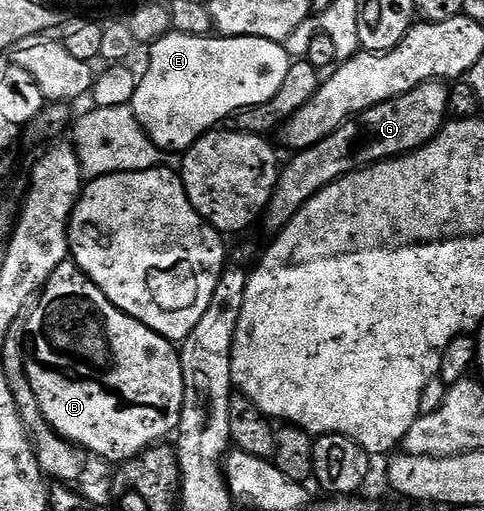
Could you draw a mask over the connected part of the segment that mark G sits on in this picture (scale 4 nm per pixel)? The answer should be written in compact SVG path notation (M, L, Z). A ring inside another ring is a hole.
M429 80L415 86L415 90L407 94L371 106L350 120L343 121L334 132L327 134L327 138L315 142L315 146L294 151L290 155L293 157L290 158L289 165L280 169L277 187L264 210L266 230L270 234L281 232L316 192L335 183L348 172L360 172L383 160L392 160L394 156L406 156L434 140L447 123L448 93L448 83Z

